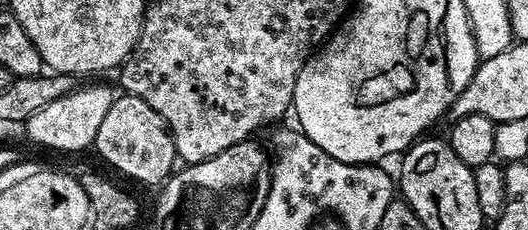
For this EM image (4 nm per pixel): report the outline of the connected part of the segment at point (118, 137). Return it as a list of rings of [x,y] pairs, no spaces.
[[[126,93],[120,94],[113,105],[109,105],[109,113],[101,120],[93,147],[99,150],[100,157],[109,166],[139,183],[162,184],[172,174],[173,161],[177,158],[171,130],[161,113],[157,113],[149,101]]]

